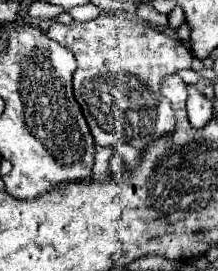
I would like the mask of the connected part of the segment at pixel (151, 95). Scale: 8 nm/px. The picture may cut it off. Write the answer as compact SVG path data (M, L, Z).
M98 16L90 22L72 22L68 26L54 22L48 28L48 36L68 46L78 60L78 68L74 72L74 96L80 102L82 114L86 116L96 144L114 146L122 140L142 150L156 138L174 130L174 112L170 102L160 92L160 82L182 68L190 68L192 64L192 54L180 40L174 40L164 32L120 16Z

